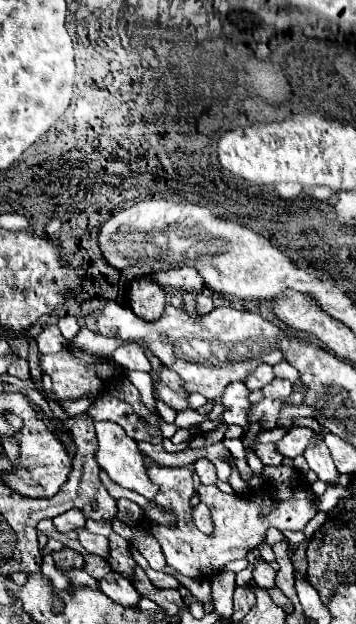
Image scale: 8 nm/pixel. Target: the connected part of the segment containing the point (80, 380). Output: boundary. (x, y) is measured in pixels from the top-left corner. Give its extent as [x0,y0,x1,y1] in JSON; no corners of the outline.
[41,346,121,400]

